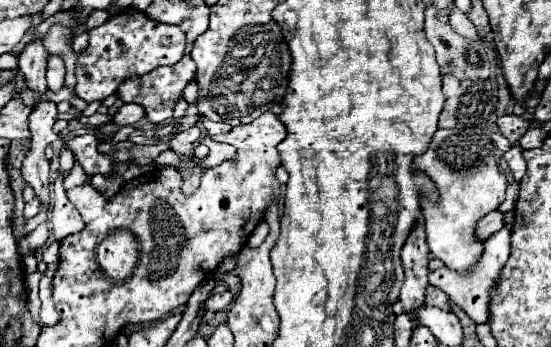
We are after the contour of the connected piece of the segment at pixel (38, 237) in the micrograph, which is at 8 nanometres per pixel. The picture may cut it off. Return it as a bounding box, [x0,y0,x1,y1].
[18,223,50,257]

